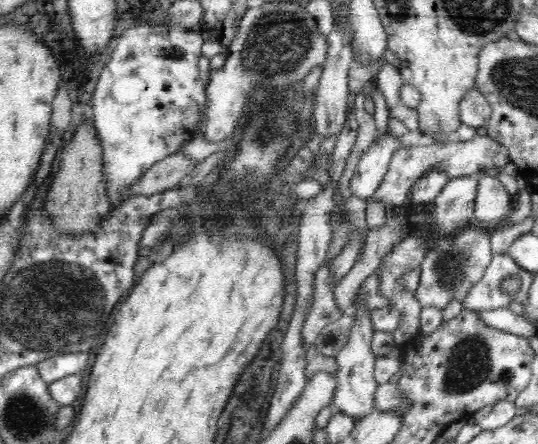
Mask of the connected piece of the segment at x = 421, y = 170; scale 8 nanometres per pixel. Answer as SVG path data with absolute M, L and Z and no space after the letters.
M419 131L404 134L400 141L403 147L394 152L389 163L388 171L380 183L380 187L374 191L370 199L383 201L389 209L390 216L398 215L400 206L408 197L414 183L428 171L443 171L450 178L460 176L477 176L483 172L493 172L494 169L503 167L511 162L506 149L490 136L476 135L474 139L462 142L458 139L448 139L448 142L436 142L432 137L423 135Z

